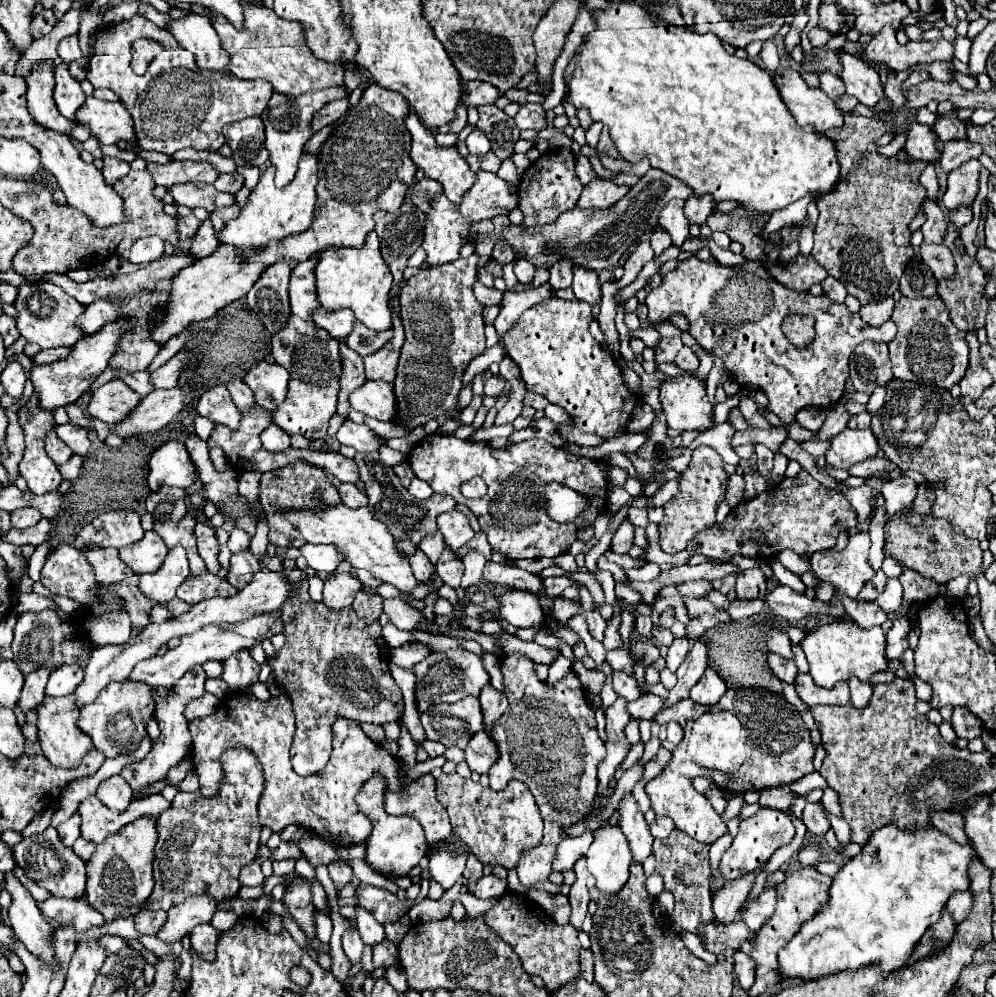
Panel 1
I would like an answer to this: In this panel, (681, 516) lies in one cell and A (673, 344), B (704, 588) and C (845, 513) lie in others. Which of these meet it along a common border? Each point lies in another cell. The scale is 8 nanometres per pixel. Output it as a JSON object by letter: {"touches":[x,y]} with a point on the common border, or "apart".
{"A":"apart","B":"apart","C":{"touches":[698,533]}}

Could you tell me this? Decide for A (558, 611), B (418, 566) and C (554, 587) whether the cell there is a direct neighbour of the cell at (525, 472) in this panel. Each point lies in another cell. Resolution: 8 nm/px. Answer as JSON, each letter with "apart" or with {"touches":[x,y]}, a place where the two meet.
{"A":"apart","B":"apart","C":"apart"}

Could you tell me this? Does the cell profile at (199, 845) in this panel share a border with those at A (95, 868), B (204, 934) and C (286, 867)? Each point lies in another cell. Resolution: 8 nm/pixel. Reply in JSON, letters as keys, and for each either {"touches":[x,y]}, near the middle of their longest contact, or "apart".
{"A":{"touches":[152,862]},"B":"apart","C":"apart"}

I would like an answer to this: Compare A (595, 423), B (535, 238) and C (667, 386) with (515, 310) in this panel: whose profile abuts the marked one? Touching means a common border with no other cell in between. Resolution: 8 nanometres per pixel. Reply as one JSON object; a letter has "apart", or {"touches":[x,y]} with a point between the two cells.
{"A":{"touches":[524,312]},"B":"apart","C":"apart"}

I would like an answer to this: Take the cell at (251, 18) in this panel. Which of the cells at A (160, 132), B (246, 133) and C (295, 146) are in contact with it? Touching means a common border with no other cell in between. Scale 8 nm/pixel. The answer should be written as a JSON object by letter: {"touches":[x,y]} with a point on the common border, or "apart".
{"A":{"touches":[254,79]},"B":"apart","C":{"touches":[307,91]}}

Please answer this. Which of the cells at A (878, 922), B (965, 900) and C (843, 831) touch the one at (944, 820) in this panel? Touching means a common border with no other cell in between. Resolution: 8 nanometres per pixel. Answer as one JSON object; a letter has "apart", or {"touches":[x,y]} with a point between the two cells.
{"A":{"touches":[949,837]},"B":"apart","C":"apart"}

